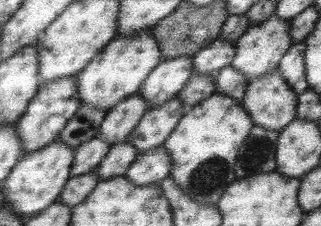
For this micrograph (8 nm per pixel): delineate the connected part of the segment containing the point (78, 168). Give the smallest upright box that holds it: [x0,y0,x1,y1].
[70,135,109,177]

